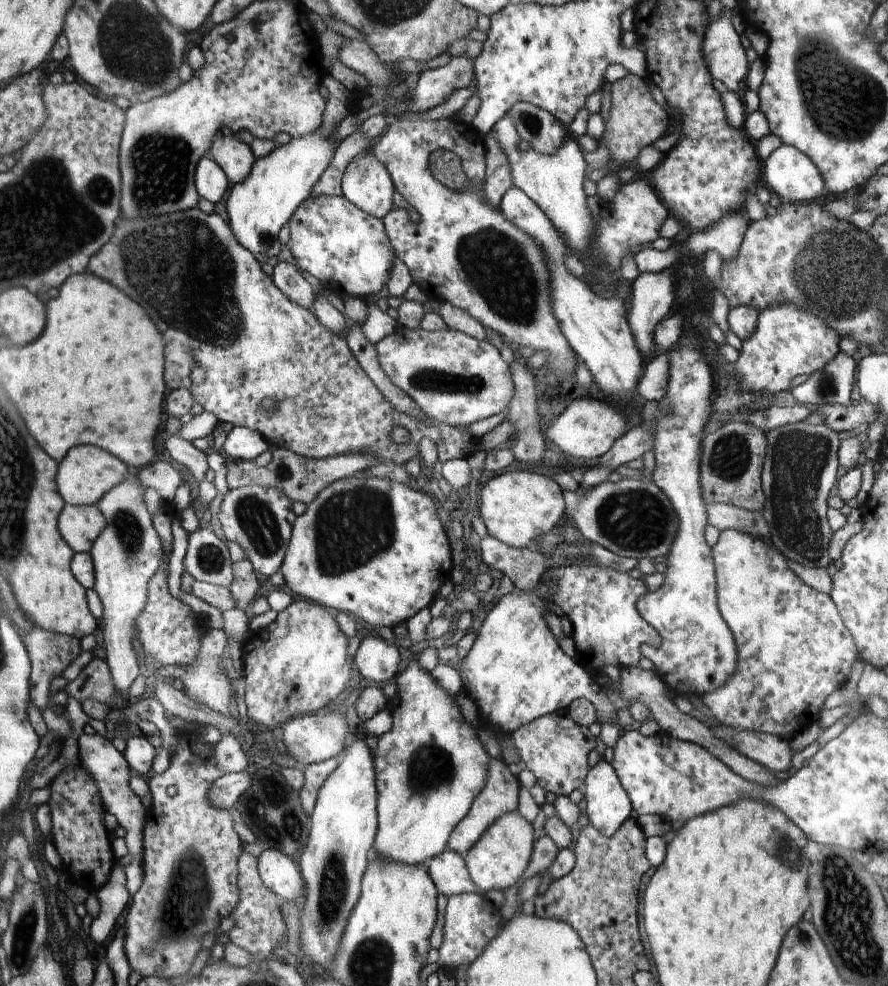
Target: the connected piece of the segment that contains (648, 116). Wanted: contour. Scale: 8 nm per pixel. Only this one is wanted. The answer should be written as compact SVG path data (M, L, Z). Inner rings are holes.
M628 73L610 86L611 110L605 123L602 137L608 138L610 162L619 170L623 164L634 160L644 146L652 145L668 128L668 113L656 102L648 89L648 82L642 77Z

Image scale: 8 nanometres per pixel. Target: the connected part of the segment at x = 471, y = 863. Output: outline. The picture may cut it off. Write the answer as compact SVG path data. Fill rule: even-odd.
M517 810L501 814L466 855L465 865L470 878L481 888L484 895L489 890L503 891L512 886L526 870L534 843L532 825L522 818Z

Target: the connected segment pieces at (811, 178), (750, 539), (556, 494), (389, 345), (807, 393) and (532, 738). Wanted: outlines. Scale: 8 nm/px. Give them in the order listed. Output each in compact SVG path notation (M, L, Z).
M782 143L764 160L764 183L772 193L778 194L780 200L790 203L809 203L824 193L822 173L814 162L795 146Z
M726 529L720 531L711 553L717 605L735 638L738 658L736 672L727 684L700 698L712 712L713 718L722 725L791 740L802 728L818 722L824 700L836 689L844 687L854 661L860 660L858 649L832 597L802 582L789 567L787 558L768 539Z
M510 470L503 472L483 484L478 491L478 506L476 512L484 520L488 535L509 547L517 549L531 548L538 537L543 537L561 522L565 514L563 490L552 476L540 474L534 470Z
M446 328L441 331L417 329L396 330L375 344L381 369L399 389L418 405L428 419L453 427L471 425L502 412L512 400L514 392L509 364L490 342L472 338L467 334Z
M838 351L822 370L809 374L791 390L799 404L844 405L852 403L850 394L857 374L859 355Z
M564 708L520 726L510 734L523 768L536 777L545 792L566 795L580 788L589 771L588 754L594 750L596 739L588 727L580 726Z

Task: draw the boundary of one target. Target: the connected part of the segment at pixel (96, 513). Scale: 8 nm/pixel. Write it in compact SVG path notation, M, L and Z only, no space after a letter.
M65 503L57 518L58 528L62 538L73 547L74 553L88 553L93 548L95 542L100 538L105 530L107 520L101 507L96 505L73 505Z

